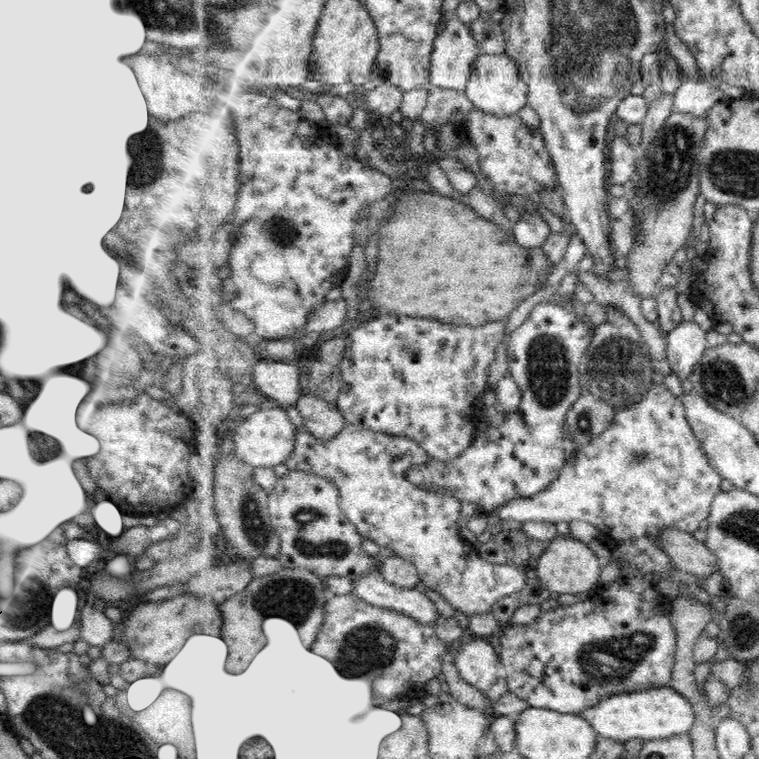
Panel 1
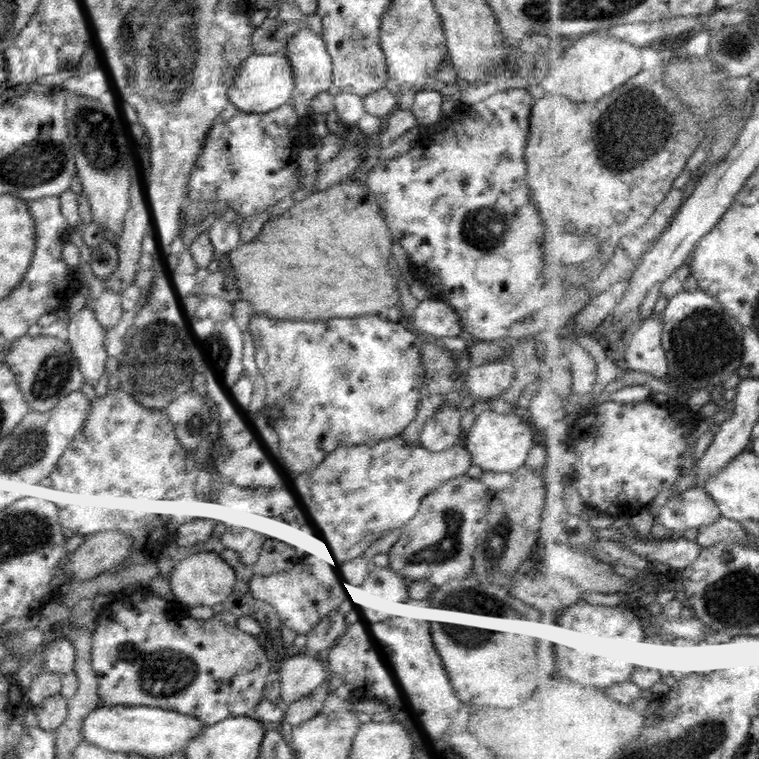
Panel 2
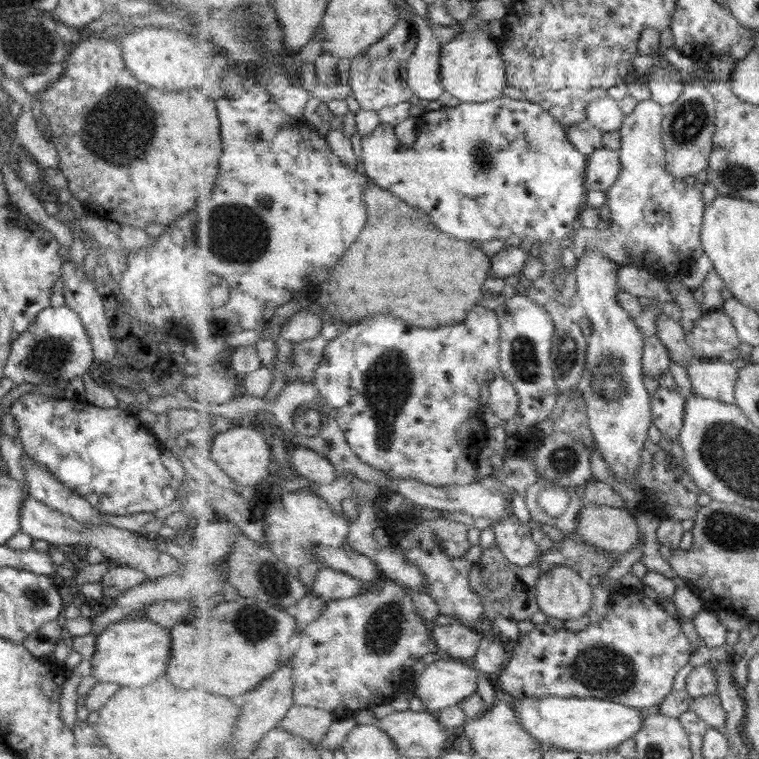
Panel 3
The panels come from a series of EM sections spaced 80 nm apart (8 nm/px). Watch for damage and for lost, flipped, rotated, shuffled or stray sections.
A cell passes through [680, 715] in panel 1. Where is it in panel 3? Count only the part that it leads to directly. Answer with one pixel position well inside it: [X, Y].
[588, 725]

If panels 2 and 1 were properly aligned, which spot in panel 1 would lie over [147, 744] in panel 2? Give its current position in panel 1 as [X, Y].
[621, 731]

